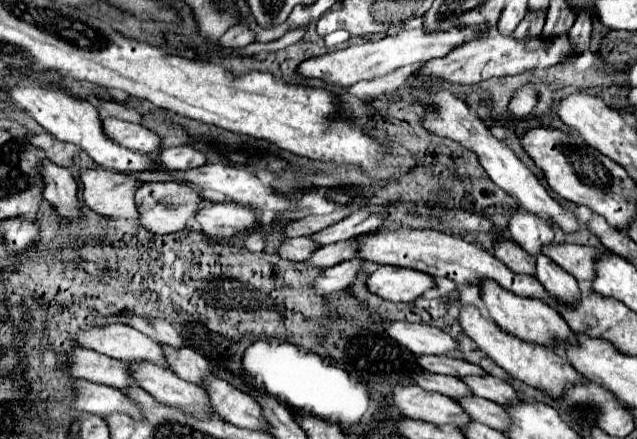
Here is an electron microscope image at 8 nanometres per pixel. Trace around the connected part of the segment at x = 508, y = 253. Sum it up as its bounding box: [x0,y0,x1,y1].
[493,237,535,275]

